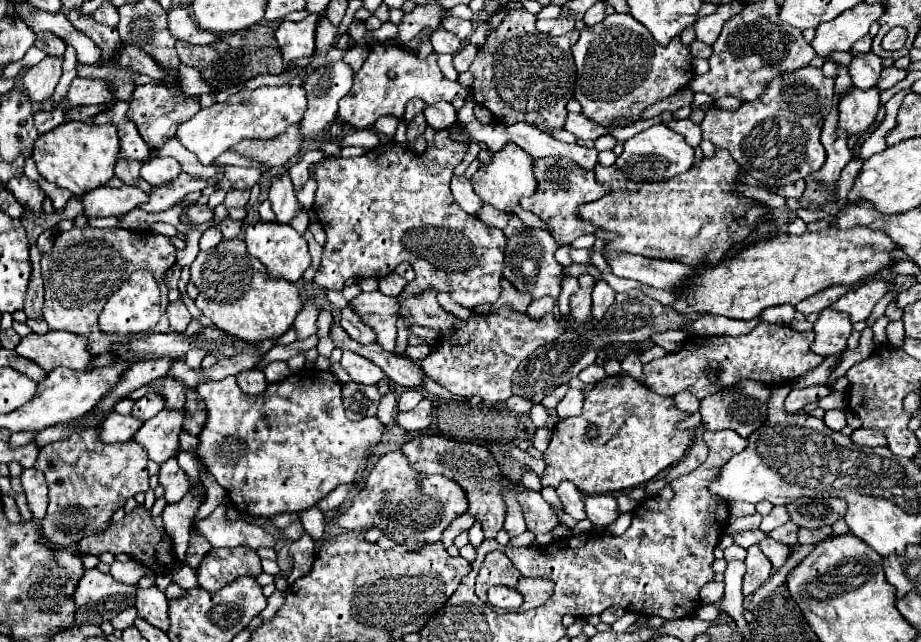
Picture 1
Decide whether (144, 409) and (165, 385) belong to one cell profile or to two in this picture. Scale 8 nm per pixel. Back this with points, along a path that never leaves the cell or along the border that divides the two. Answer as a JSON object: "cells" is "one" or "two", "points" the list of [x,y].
{"cells":"two","points":[[134,402],[137,402],[139,399],[143,398],[143,395],[150,394],[151,391],[154,391],[154,394],[161,394],[164,397],[166,408]]}

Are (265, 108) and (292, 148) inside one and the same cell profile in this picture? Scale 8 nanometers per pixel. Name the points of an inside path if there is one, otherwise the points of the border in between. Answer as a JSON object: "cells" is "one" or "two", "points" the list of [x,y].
{"cells":"two","points":[[233,149],[237,143],[243,142],[248,138],[259,138],[265,141],[278,138],[280,134],[287,130],[287,127],[300,123]]}

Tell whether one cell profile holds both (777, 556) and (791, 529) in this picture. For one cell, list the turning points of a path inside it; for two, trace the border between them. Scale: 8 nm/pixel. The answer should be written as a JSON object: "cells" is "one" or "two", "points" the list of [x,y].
{"cells":"two","points":[[768,536],[771,536],[773,539],[775,539],[775,541],[778,541],[779,543],[784,543],[785,545],[793,547]]}

